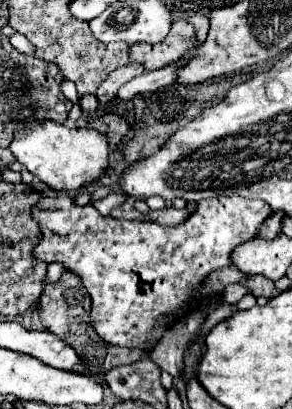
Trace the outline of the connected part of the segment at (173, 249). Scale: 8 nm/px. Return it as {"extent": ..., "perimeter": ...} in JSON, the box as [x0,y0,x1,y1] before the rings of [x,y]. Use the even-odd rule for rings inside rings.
{"extent":[31,197,271,347],"perimeter":[[[43,197],[31,211],[31,217],[41,227],[41,243],[35,247],[35,255],[41,261],[61,261],[69,271],[77,273],[91,295],[91,325],[101,339],[111,345],[123,347],[151,347],[155,345],[165,329],[155,327],[155,321],[175,313],[181,305],[199,305],[191,299],[191,291],[197,289],[207,273],[231,265],[231,251],[243,243],[251,241],[265,217],[271,215],[271,209],[265,201],[259,199],[241,199],[241,197],[213,197],[197,203],[197,209],[187,221],[177,227],[157,225],[153,221],[127,221],[101,217],[93,205],[77,205],[71,197]]]}

